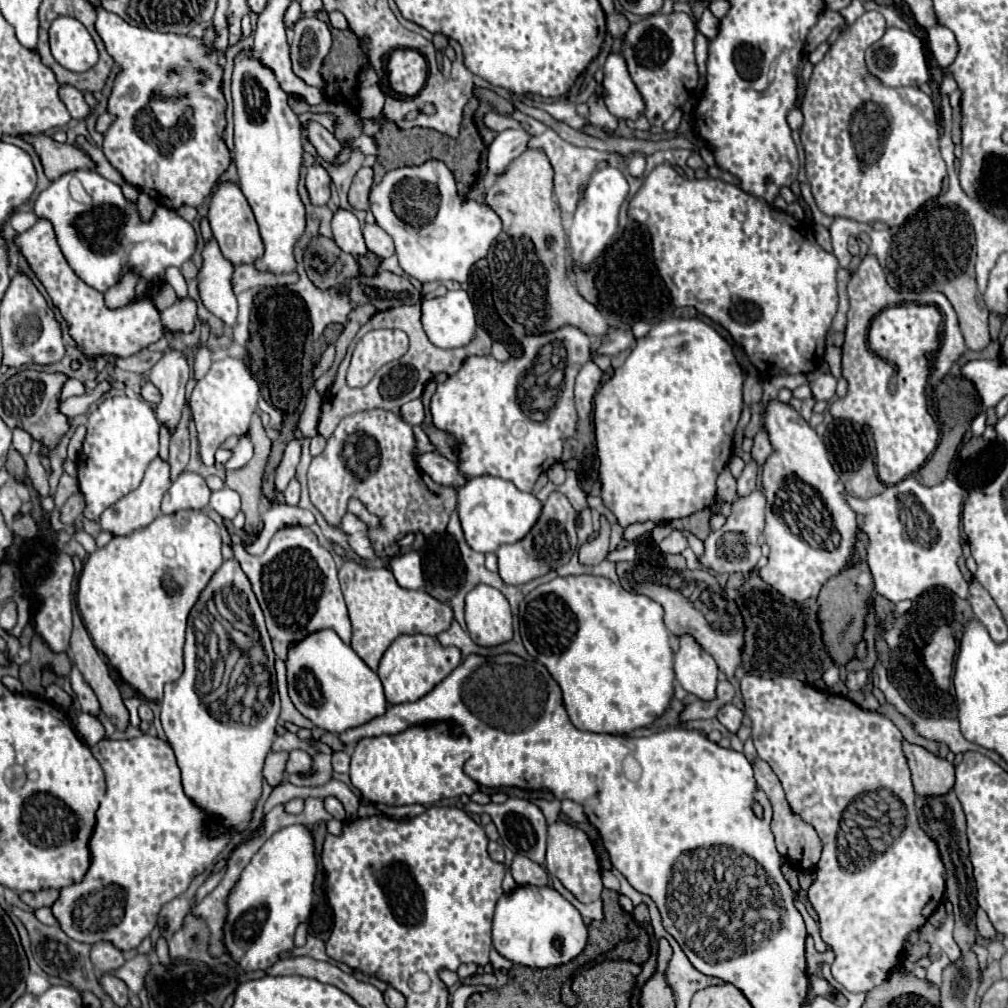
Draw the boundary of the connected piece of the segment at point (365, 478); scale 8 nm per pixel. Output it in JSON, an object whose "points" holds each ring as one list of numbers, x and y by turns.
{"points":[[375,409,349,415,327,439,325,451,311,461,307,473,311,503,331,527,341,531,349,499,359,499,369,513,379,517,379,527,369,527,369,541,381,559,397,555,401,549,397,541,409,533,421,533,423,537,445,533,447,521,457,505,457,493,453,487,439,485,415,469,415,451,411,427,397,413]]}

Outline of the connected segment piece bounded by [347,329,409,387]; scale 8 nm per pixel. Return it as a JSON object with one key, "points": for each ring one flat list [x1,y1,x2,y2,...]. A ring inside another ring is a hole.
{"points":[[375,329,357,343,347,381,353,387,363,387,385,363,399,359,409,349,409,339,401,329]]}

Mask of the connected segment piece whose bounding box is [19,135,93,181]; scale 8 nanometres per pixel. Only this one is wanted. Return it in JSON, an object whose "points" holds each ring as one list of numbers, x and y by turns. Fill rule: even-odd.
{"points":[[19,135,19,137,35,149,49,181,55,181,63,173,69,173,75,169,85,169,85,167,93,169,91,159,73,145,57,143,47,135]]}

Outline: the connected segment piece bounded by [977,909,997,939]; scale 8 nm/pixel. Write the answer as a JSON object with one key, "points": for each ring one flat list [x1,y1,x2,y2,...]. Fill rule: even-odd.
{"points":[[977,909,977,931,979,931,979,935,981,933,993,933,995,939,997,939,997,931,991,925,991,921,989,921,989,917,987,917,987,913,983,909]]}

